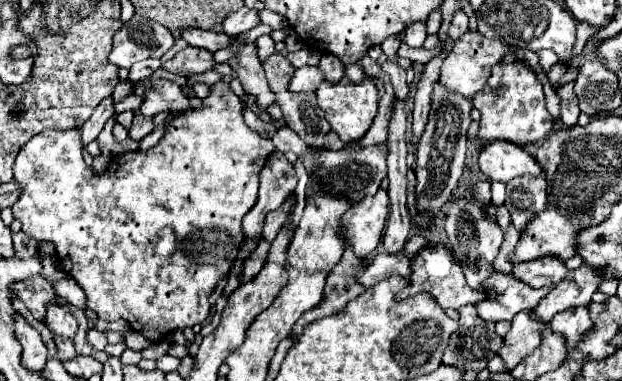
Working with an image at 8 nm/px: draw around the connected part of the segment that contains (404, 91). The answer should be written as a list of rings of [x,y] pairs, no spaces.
[[[387,60],[383,66],[383,72],[387,72],[391,76],[391,84],[393,84],[393,90],[395,94],[401,98],[401,100],[407,100],[409,96],[409,84],[407,84],[407,68],[399,66],[395,60]]]

